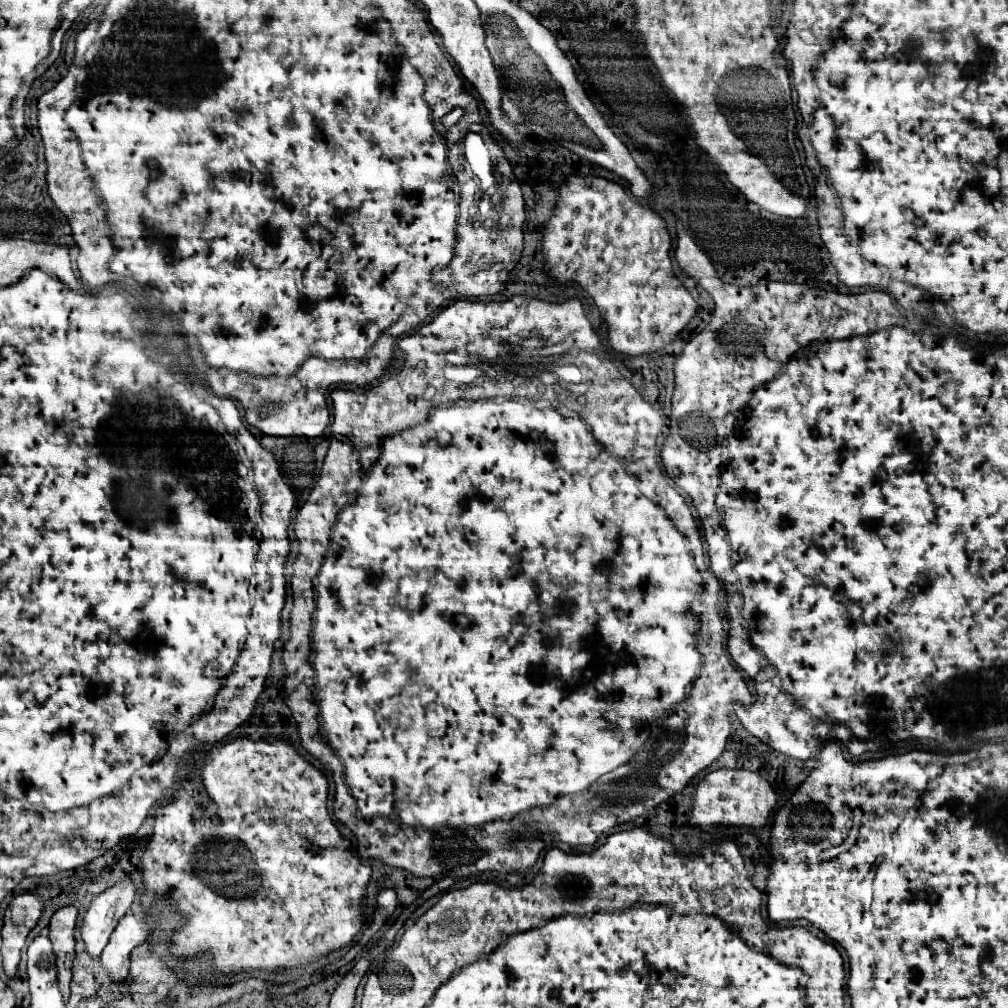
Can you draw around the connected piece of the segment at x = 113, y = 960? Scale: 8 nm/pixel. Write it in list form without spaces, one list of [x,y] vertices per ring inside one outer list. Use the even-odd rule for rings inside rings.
[[[131,912],[123,916],[115,928],[115,932],[109,938],[109,944],[101,952],[101,962],[113,976],[113,980],[125,980],[129,974],[129,964],[131,964],[131,950],[139,946],[147,936],[151,934],[151,928],[147,922],[139,926],[137,916]]]

